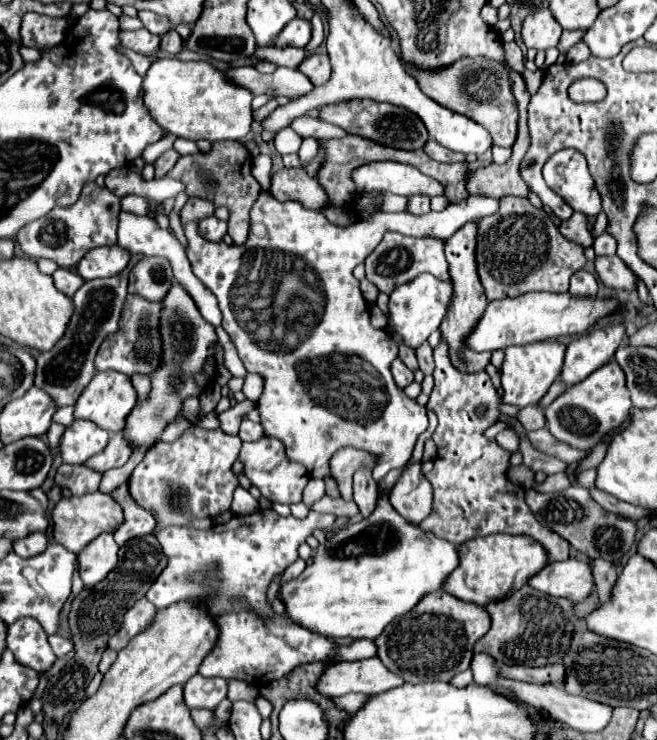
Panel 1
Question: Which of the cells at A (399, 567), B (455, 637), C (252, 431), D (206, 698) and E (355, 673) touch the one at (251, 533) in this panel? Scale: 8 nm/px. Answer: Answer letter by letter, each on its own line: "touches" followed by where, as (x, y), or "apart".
A: touches (307, 629)
B: touches (375, 646)
C: apart
D: touches (211, 677)
E: touches (354, 660)

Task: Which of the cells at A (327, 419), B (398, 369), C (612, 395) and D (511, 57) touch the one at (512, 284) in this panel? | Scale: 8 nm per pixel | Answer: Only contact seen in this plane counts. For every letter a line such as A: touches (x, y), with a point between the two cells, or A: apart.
A: touches (491, 214)
B: apart
C: apart
D: apart

